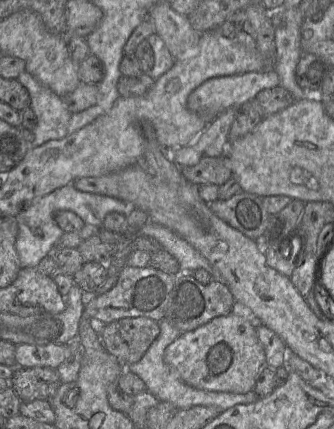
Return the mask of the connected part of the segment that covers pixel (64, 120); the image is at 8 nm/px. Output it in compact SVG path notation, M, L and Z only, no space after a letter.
M26 71L22 72L17 80L28 90L30 108L37 118L36 126L32 130L34 135L32 147L67 136L72 114L64 97L54 93Z

